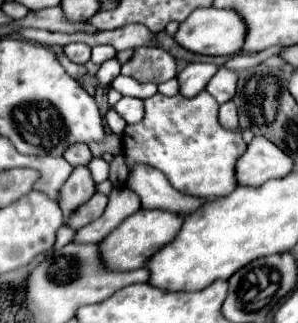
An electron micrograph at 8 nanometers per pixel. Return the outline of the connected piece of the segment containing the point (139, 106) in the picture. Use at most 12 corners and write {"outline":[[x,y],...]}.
{"outline":[[121,97],[113,109],[127,121],[143,119],[143,101]]}

